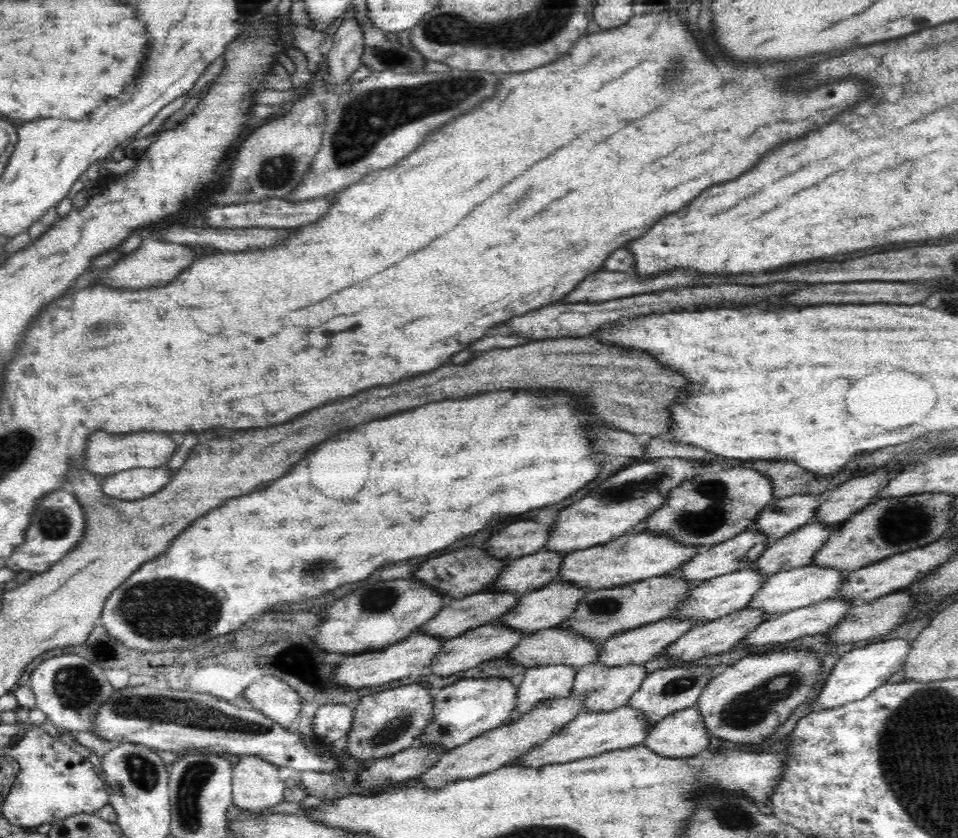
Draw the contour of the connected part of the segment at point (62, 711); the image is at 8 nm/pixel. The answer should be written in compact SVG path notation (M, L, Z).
M54 653L37 661L29 671L29 685L36 697L36 706L48 717L45 727L60 727L67 733L57 735L70 739L69 732L91 732L95 725L95 712L107 702L116 689L104 675L104 669L74 653Z

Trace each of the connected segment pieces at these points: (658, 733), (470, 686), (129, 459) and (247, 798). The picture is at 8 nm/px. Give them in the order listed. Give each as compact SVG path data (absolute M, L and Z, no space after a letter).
M697 705L684 708L650 728L643 745L668 758L686 758L706 752L710 735Z
M463 678L443 688L433 688L431 697L433 717L420 733L416 745L439 744L443 752L447 753L494 727L508 723L517 703L517 686L504 678Z
M136 432L136 434L116 436L116 438L114 442L106 440L102 444L88 444L88 450L86 450L88 456L84 464L86 471L102 479L117 472L130 470L130 468L166 468L166 464L180 446L177 439L172 440L172 436L164 436L160 432Z
M242 756L232 771L232 798L233 804L248 812L262 812L283 801L286 783L279 779L278 769L262 758Z

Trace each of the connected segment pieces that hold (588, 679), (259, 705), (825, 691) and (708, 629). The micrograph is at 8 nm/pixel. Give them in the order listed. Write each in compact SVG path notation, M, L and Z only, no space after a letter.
M596 661L577 668L569 696L583 698L581 710L584 712L610 712L627 704L627 700L640 688L646 675L644 664L606 666Z
M270 674L250 683L243 694L244 705L260 711L270 720L288 728L301 711L298 693Z
M906 639L882 640L870 643L865 647L849 650L842 658L839 658L826 677L824 686L816 694L812 711L828 710L828 708L838 708L844 704L850 704L866 698L875 688L888 682L892 674L896 674L905 664L906 657L910 652L913 641Z
M746 607L688 630L676 642L669 644L663 650L663 653L667 656L668 660L674 660L677 664L697 663L704 656L720 654L720 652L726 652L728 649L734 648L734 646L740 644L746 635L749 635L750 631L754 631L760 624L764 624L764 622L768 622L768 620L773 618L776 618L776 615L766 615L761 610Z

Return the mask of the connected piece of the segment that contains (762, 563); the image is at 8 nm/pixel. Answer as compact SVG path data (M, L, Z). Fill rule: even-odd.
M818 520L802 526L767 546L752 569L773 575L811 564L834 530L834 526L824 526Z

